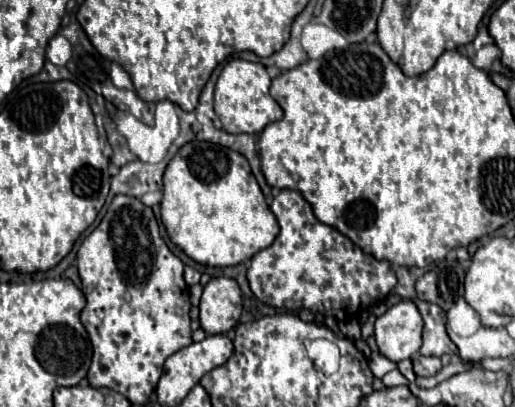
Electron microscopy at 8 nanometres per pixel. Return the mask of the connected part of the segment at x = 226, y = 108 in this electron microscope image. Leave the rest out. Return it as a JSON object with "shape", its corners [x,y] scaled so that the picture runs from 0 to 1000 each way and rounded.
{"shape":[[[450,145],[431,170],[419,224],[416,224],[416,273],[443,327],[505,327],[520,302],[548,292],[544,258],[520,229],[524,189],[509,155],[485,155],[474,145]]]}

